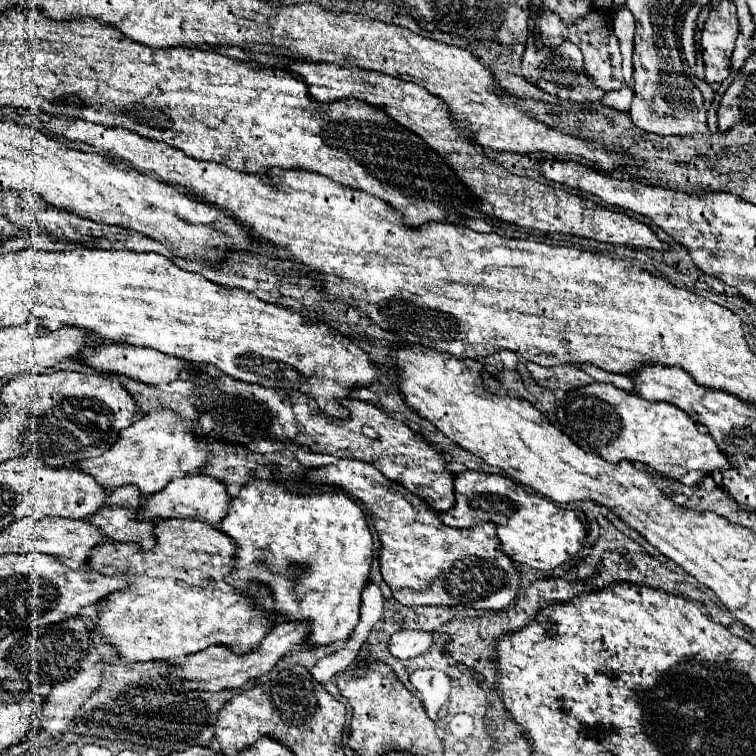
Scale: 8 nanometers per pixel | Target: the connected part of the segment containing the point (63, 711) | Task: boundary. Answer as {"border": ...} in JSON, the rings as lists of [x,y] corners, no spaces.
{"border":[[[95,662],[91,668],[81,670],[75,678],[57,684],[47,696],[43,716],[33,720],[33,734],[39,732],[47,732],[51,736],[63,734],[67,724],[75,718],[75,712],[103,684],[103,666],[105,664]]]}

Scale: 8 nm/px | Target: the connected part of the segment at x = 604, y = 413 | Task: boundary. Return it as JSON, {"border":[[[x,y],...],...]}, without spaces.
{"border":[[[593,382],[589,386],[559,396],[557,422],[561,430],[585,452],[595,452],[603,460],[643,462],[651,470],[675,478],[687,486],[697,486],[715,470],[729,470],[727,456],[717,448],[711,434],[701,430],[683,410],[669,402],[649,402],[613,384]]]}

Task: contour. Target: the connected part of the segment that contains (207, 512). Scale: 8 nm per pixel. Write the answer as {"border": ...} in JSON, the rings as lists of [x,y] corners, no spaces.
{"border":[[[201,472],[171,480],[161,492],[147,496],[141,508],[141,516],[143,518],[193,518],[193,520],[201,520],[207,522],[211,526],[219,524],[229,508],[229,494],[227,494],[227,486],[211,476],[205,476]]]}

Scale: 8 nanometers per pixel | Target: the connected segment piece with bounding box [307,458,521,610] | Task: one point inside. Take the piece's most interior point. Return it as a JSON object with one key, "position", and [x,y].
{"position":[423,562]}

